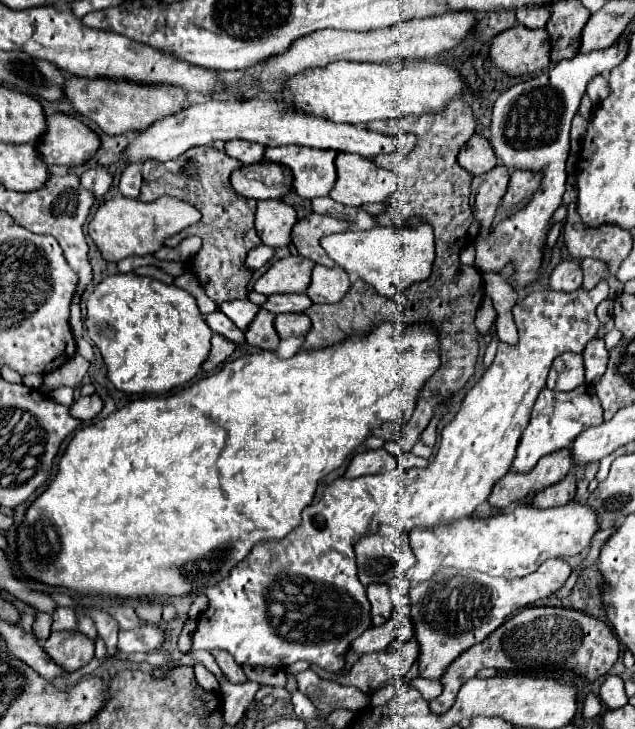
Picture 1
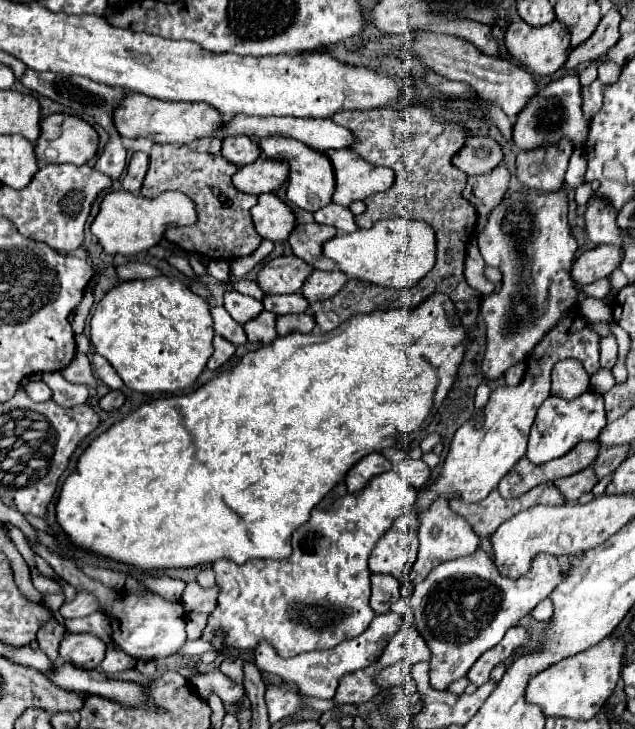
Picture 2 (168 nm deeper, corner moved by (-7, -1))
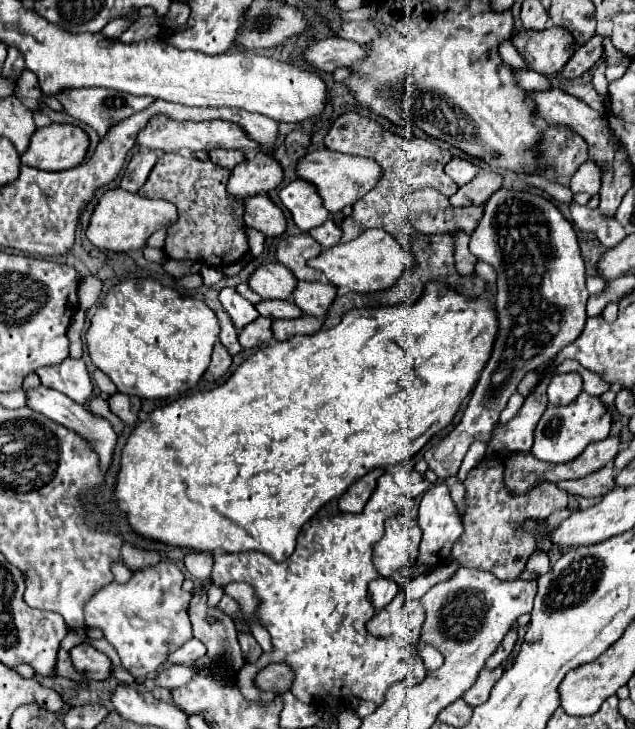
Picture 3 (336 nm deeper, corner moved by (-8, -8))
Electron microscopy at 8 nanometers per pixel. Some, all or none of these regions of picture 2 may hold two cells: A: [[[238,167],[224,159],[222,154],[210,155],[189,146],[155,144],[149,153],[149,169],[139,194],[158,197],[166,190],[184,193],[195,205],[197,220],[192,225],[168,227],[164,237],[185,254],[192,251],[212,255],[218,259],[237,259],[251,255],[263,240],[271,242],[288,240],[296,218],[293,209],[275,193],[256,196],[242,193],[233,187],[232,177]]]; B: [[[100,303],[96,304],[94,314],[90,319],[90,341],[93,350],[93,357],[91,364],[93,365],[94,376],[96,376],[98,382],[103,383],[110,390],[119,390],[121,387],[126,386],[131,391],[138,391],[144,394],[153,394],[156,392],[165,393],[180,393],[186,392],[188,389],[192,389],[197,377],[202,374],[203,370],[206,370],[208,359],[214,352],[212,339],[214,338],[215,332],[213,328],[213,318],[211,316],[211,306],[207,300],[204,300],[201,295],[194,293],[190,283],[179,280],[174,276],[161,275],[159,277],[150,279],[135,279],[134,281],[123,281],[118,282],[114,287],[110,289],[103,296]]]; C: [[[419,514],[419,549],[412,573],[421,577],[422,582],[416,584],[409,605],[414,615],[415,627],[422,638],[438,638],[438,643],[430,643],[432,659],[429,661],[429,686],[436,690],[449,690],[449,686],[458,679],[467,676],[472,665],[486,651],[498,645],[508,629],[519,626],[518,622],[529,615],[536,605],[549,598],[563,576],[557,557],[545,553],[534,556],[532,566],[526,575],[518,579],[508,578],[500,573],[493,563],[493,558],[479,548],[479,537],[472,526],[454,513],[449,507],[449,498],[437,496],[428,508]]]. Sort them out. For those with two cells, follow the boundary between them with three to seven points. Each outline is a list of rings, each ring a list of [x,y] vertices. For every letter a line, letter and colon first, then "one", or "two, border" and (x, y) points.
A: two, border (258, 196), (250, 208), (250, 218), (255, 230), (263, 239)
B: two, border (94, 353), (100, 354), (109, 363), (123, 385)
C: two, border (479, 548), (470, 554), (440, 562), (422, 580)

